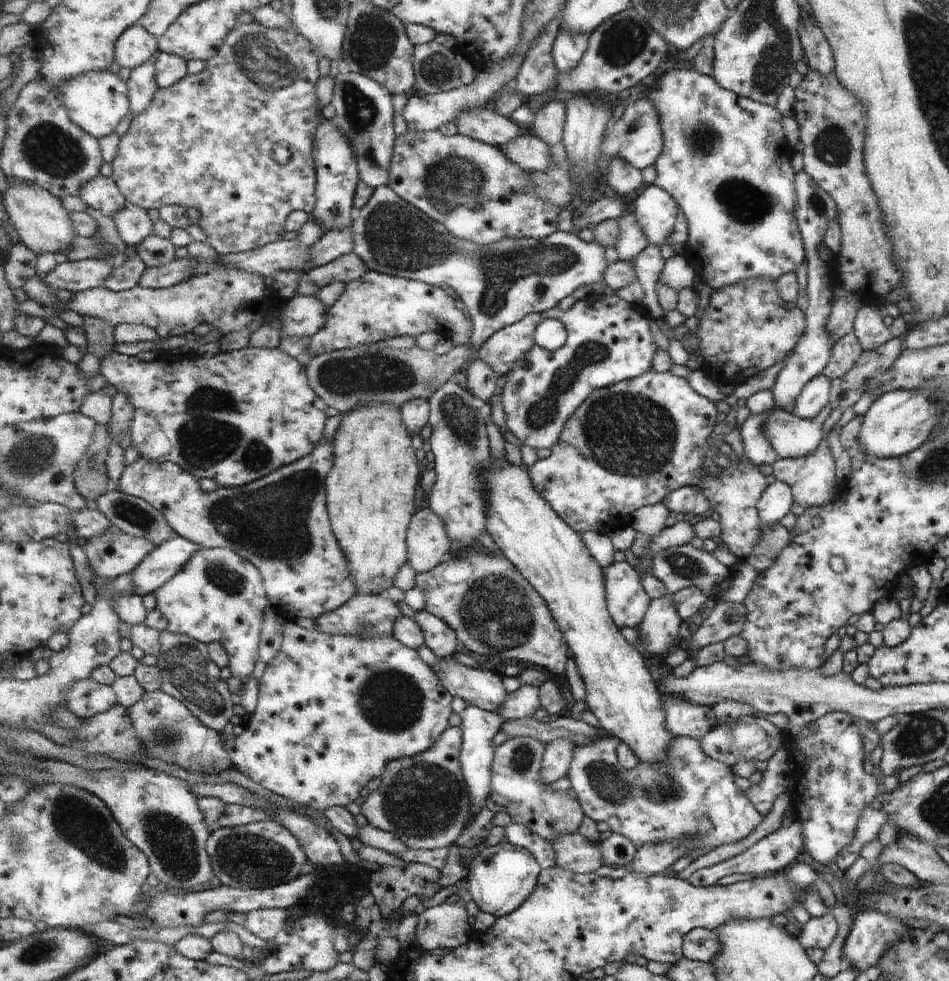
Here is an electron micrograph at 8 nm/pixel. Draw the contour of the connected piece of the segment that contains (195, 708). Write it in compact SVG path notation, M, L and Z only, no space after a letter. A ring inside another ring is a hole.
M161 631L161 648L163 654L158 659L155 666L164 669L162 690L167 694L178 698L181 702L188 704L188 709L205 726L211 727L220 733L229 724L229 718L233 716L233 702L231 702L231 692L226 681L219 680L220 668L210 658L210 653L206 643L198 641L187 634L177 634Z

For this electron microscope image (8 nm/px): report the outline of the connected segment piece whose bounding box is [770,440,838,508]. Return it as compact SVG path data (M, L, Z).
M821 440L819 446L802 457L778 459L772 464L771 480L786 483L793 492L795 502L807 507L821 507L838 493L838 481L835 479L833 457Z

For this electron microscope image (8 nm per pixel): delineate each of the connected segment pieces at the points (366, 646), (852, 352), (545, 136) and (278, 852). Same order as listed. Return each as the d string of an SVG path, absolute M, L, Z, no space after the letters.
M288 621L283 628L284 643L279 654L268 664L265 674L259 680L259 694L255 712L244 723L244 732L235 736L224 735L225 748L229 751L235 769L249 777L262 787L284 796L303 807L312 807L326 811L337 805L347 806L351 802L358 802L358 791L363 790L373 778L382 777L391 761L414 757L428 750L442 737L449 728L451 718L451 702L453 695L446 689L442 679L434 671L433 666L417 654L417 650L403 644L394 635L363 638L355 635L330 635L317 630L309 630L299 626L297 621Z
M852 332L842 336L830 346L829 358L822 370L822 375L830 381L834 378L841 378L853 368L853 364L855 364L861 351L863 350L859 341Z
M548 98L536 112L531 131L550 147L563 141L566 123L566 104L556 98Z
M275 819L236 827L216 827L208 842L214 874L221 885L236 889L268 889L290 883L313 871L311 859L299 839Z

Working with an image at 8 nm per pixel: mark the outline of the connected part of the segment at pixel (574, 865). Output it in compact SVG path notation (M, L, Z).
M579 831L574 833L562 834L562 837L555 837L552 841L556 852L556 864L565 870L574 873L594 873L601 866L605 865L602 861L600 843L592 843L587 838L581 836Z

